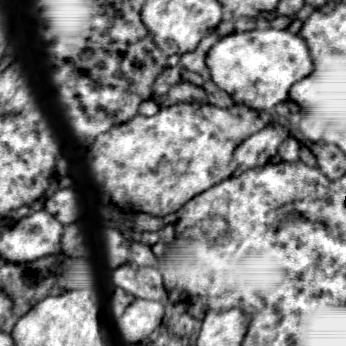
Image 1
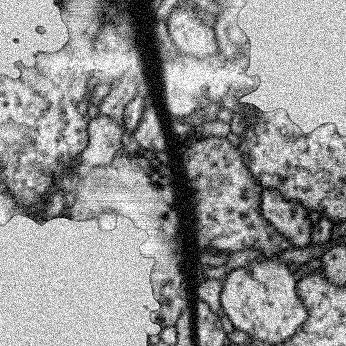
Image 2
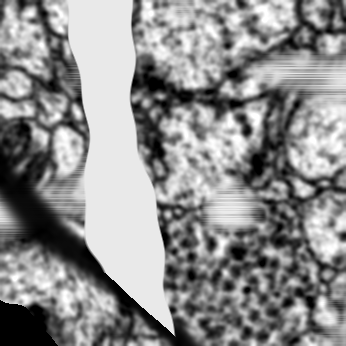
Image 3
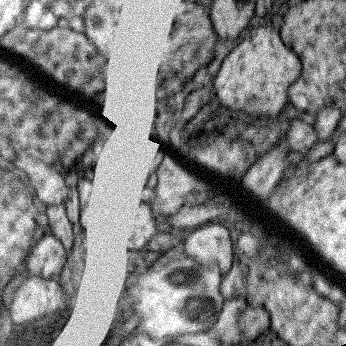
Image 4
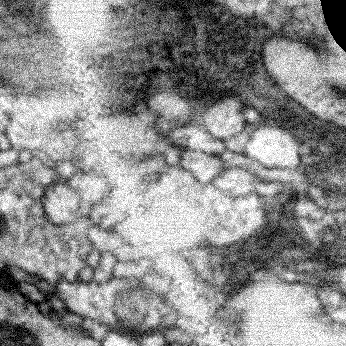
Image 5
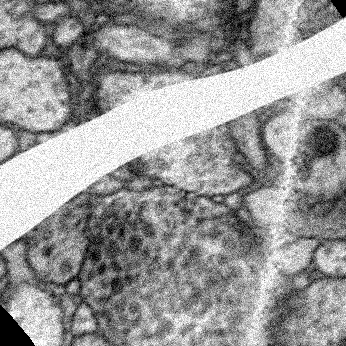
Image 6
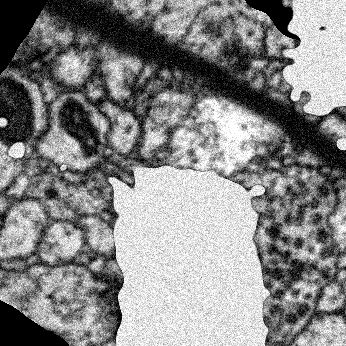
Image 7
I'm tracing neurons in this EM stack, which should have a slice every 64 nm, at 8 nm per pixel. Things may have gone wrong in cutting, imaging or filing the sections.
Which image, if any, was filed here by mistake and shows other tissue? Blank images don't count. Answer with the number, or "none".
5

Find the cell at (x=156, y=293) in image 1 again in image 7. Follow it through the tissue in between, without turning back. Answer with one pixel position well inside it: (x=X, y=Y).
(x=93, y=88)

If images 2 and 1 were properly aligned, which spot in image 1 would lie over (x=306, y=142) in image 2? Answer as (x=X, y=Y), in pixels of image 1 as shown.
(x=250, y=232)

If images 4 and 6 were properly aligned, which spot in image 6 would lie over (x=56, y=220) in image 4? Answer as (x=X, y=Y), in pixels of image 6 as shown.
(x=296, y=261)

